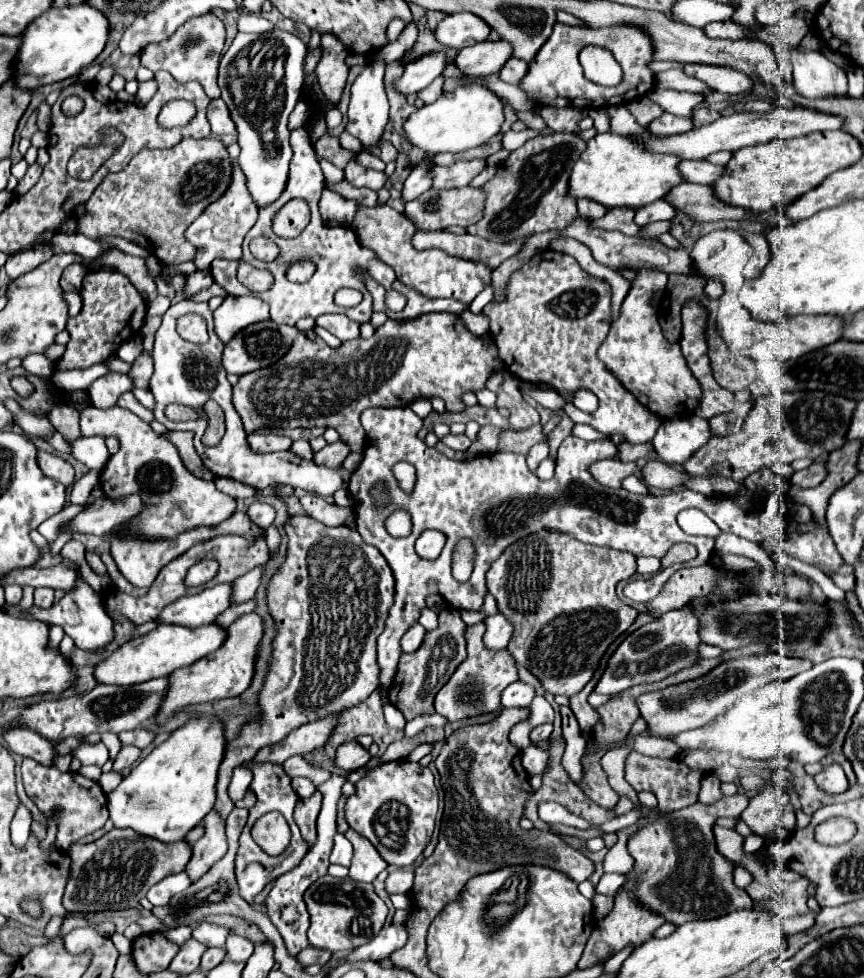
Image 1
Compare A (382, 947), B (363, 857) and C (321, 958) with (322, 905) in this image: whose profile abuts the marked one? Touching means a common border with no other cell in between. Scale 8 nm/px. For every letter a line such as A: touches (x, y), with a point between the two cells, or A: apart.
A: touches (364, 944)
B: touches (358, 882)
C: touches (321, 949)

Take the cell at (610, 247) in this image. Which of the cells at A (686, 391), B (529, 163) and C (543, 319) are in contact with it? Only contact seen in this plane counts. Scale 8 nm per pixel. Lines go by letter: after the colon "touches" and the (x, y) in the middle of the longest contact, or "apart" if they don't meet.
A: touches (654, 268)
B: touches (554, 230)
C: touches (514, 271)

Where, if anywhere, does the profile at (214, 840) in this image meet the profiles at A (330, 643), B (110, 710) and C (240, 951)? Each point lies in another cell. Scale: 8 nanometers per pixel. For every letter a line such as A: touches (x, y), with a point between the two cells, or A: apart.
A: touches (217, 815)
B: apart
C: apart

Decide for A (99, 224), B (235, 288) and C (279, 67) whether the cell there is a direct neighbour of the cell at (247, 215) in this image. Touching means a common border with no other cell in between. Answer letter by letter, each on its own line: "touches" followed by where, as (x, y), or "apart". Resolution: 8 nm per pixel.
A: touches (202, 213)
B: touches (222, 258)
C: touches (246, 186)

